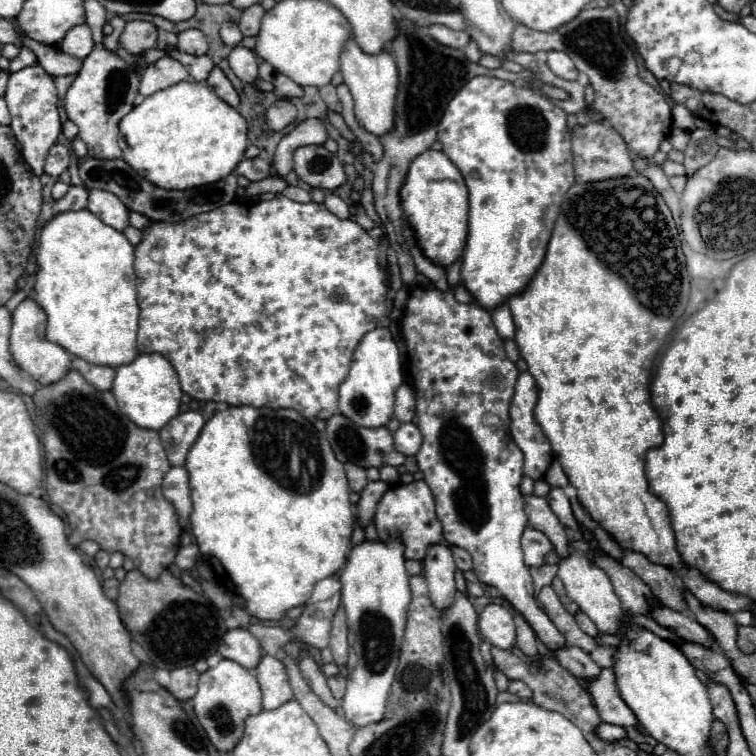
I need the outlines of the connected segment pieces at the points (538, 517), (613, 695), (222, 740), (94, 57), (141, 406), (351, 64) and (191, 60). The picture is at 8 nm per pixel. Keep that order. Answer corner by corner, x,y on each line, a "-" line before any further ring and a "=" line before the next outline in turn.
533,494
525,496
525,512
527,512
529,524
535,530
541,530
553,542
559,558
567,558
569,556
569,540
565,534
565,526
551,512
547,500
533,496
=
603,670
597,678
587,680
587,692
591,694
603,722
617,724
623,728
637,724
635,714
629,710
629,706
617,692
613,670
=
221,660
215,668
209,668
199,678
199,690
191,698
191,706
195,710
197,720
207,732
211,744
219,752
231,752
241,740
245,718
259,714
261,708
261,688
255,672
239,666
233,660
=
101,42
95,44
93,52
83,60
83,66
69,86
65,96
65,110
69,120
73,120
79,128
79,136
89,148
91,158
113,160
121,158
121,148
117,144
117,124
119,120
131,112
133,100
139,90
139,76
131,70
127,62
123,62
117,54
103,48
=
139,354
131,364
119,366
113,380
113,396
121,412
141,428
161,430
171,418
179,414
181,406
181,386
177,372
161,354
=
351,38
345,42
341,52
341,76
355,100
355,118
361,128
373,136
389,134
395,122
393,102
397,98
397,66
393,62
393,56
389,52
381,52
375,56
365,54
=
167,48
167,50
171,52
171,56
175,60
179,60
189,70
189,74
193,76
193,80
197,80
197,82
205,82
209,78
209,72
215,66
209,56
191,56
191,54
179,52
177,48

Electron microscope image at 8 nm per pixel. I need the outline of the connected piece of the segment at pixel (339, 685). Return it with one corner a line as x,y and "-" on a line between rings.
337,674
337,676
331,676
327,682
329,682
329,688
331,688
333,696
343,698
343,694
345,694
345,676

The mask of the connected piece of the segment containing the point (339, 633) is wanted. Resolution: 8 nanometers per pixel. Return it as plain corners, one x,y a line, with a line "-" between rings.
339,606
335,612
329,648
333,652
333,662
337,666
345,666
347,664
347,624
345,624
345,608
343,606

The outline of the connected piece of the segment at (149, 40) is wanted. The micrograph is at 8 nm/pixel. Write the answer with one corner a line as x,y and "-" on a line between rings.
131,20
127,22
119,44
129,52
129,54
141,54
149,48
155,46
157,40
157,28
151,22
145,20

